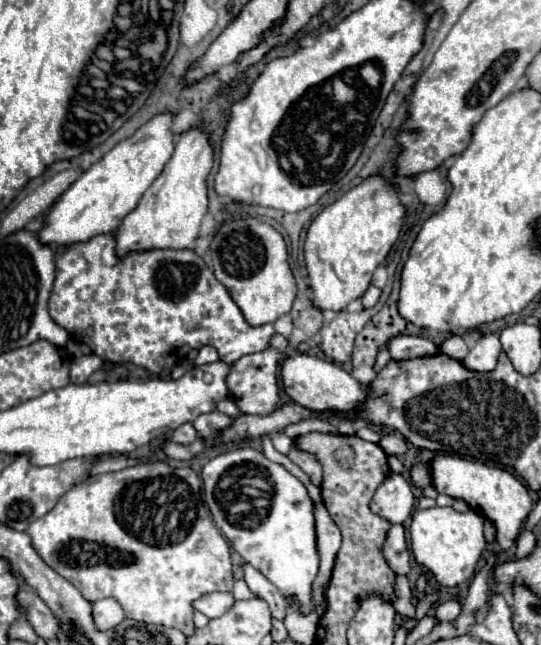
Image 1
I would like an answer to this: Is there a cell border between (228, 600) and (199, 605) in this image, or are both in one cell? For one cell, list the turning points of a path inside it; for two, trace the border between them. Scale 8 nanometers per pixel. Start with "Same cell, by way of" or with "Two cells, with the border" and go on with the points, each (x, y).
Same cell, by way of (214, 600)

